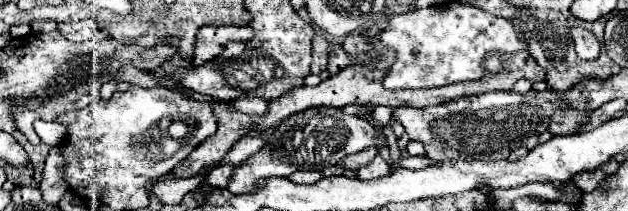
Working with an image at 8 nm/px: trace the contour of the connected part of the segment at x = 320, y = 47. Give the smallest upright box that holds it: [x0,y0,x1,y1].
[311,32,331,74]

